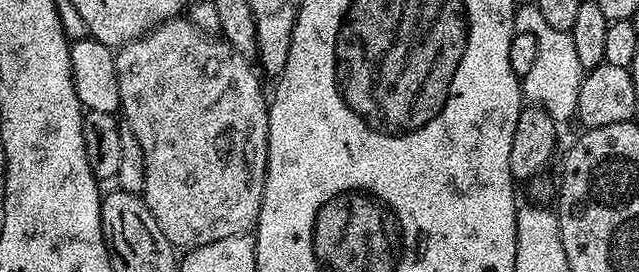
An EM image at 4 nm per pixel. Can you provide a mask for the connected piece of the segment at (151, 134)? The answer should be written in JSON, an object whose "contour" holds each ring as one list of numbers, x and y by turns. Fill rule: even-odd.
{"contour":[[176,18,160,24,158,28,142,36,140,40,122,45,115,52,121,116,126,127,131,128,133,134,137,134,137,142,141,142,141,154,145,154,145,186,141,197,152,212,153,218,157,220,157,224,161,226,162,233,176,250,200,248,209,246,209,242,221,242,221,238,245,236,259,223,263,183,267,169,267,147,269,146,269,114,267,113,269,100,266,95,263,97,263,88,259,85,254,70,251,69,251,63,248,57,241,55,230,44,203,33,187,18]]}

